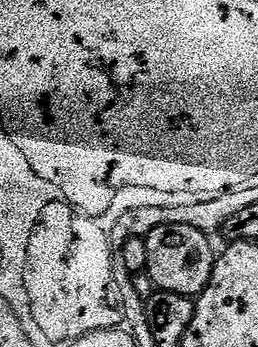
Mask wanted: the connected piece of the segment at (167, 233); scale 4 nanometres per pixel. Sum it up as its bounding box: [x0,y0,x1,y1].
[144,224,218,299]

